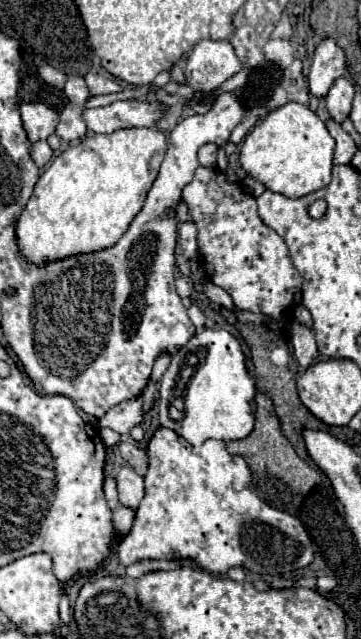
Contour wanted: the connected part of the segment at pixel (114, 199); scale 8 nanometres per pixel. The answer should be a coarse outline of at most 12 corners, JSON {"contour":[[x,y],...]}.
{"contour":[[91,134],[39,176],[17,248],[41,266],[111,248],[167,152]]}

